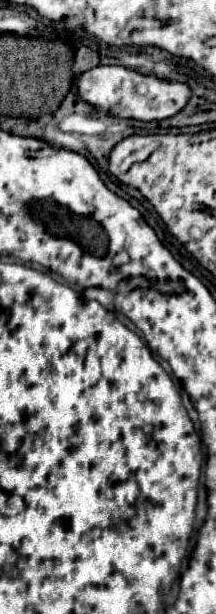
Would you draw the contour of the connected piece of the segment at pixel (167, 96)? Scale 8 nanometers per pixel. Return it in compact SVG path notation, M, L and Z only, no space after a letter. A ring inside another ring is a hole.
M96 66L92 70L86 70L76 80L76 86L80 98L90 106L108 112L110 116L134 118L142 122L170 118L178 114L190 100L190 88L186 84L160 80L156 76L144 76L124 66Z

